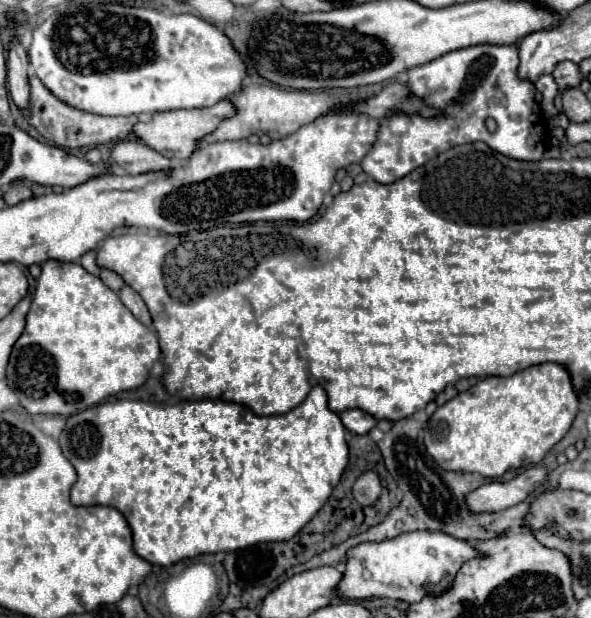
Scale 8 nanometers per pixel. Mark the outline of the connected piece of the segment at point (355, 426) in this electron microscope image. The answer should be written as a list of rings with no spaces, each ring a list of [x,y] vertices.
[[[362,409],[342,411],[342,413],[340,413],[340,419],[342,419],[344,427],[346,427],[350,433],[356,433],[356,435],[366,435],[366,433],[376,425],[376,419],[374,419],[372,415],[366,415]]]

